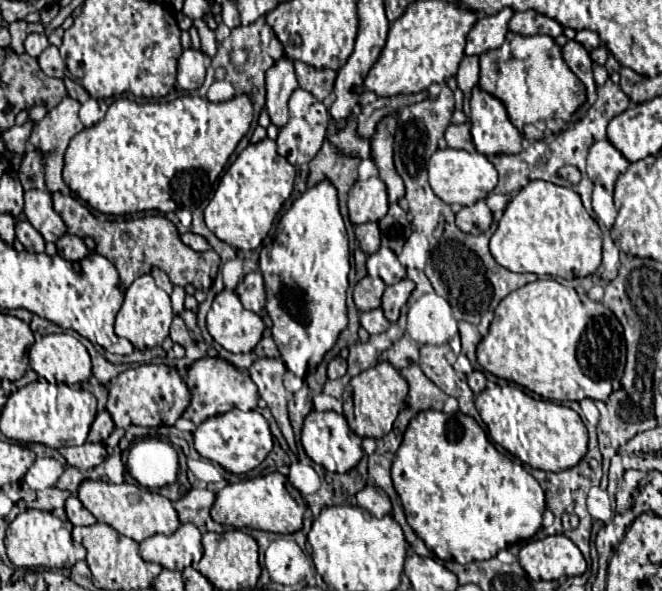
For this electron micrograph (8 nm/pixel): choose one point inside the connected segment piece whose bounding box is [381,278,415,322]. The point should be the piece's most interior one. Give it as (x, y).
(396, 295)

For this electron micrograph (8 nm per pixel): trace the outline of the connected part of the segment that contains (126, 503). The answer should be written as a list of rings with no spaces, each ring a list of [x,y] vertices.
[[[85,480],[79,486],[79,500],[83,502],[83,506],[97,518],[97,522],[109,524],[113,526],[119,534],[133,538],[135,542],[143,542],[145,538],[153,536],[153,534],[173,534],[181,522],[177,516],[177,510],[173,508],[171,500],[167,500],[165,496],[151,492],[151,490],[141,490],[139,486],[133,484],[111,484],[111,482],[103,482],[103,480]]]

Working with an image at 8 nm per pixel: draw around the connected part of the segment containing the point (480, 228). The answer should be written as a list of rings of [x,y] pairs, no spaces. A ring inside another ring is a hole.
[[[485,200],[475,202],[473,206],[465,206],[457,212],[457,226],[467,234],[481,234],[491,226],[491,210]]]

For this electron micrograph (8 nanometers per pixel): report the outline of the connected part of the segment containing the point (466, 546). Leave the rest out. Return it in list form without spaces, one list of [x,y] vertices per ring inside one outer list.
[[[437,410],[419,412],[403,434],[403,442],[393,460],[391,478],[401,498],[407,524],[439,560],[453,558],[459,564],[489,560],[509,544],[533,538],[541,528],[541,514],[545,510],[543,488],[521,462],[501,454],[489,442],[483,428],[467,414],[445,414]]]

